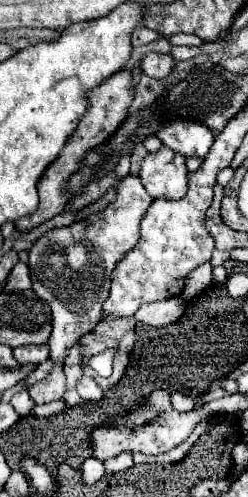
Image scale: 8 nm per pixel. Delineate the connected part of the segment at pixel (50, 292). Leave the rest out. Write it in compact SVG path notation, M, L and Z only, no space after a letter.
M127 175L115 189L115 199L99 213L85 217L83 221L75 221L67 227L51 229L43 233L29 251L29 273L31 273L31 289L43 297L53 315L53 331L49 339L49 351L53 369L43 379L31 385L29 397L41 405L51 403L63 397L65 393L65 375L63 361L69 349L87 333L103 317L103 303L109 295L109 281L115 265L131 251L139 241L139 221L151 205L151 195L139 181L139 177Z

